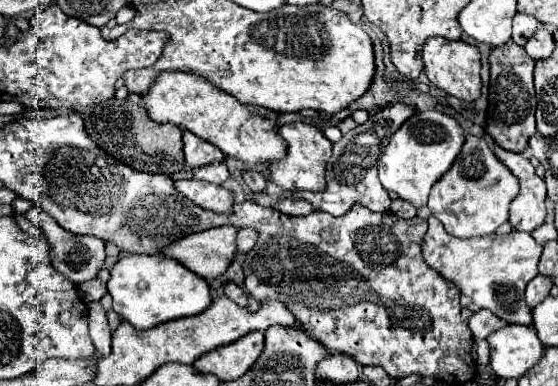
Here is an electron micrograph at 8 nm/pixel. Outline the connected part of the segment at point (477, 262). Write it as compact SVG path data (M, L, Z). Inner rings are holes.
M436 217L428 219L428 233L422 243L426 263L452 281L462 295L468 295L478 307L492 311L506 323L532 325L532 309L526 305L524 289L530 279L538 275L538 261L542 245L532 239L530 233L508 233L508 235L484 235L472 239L450 237Z

